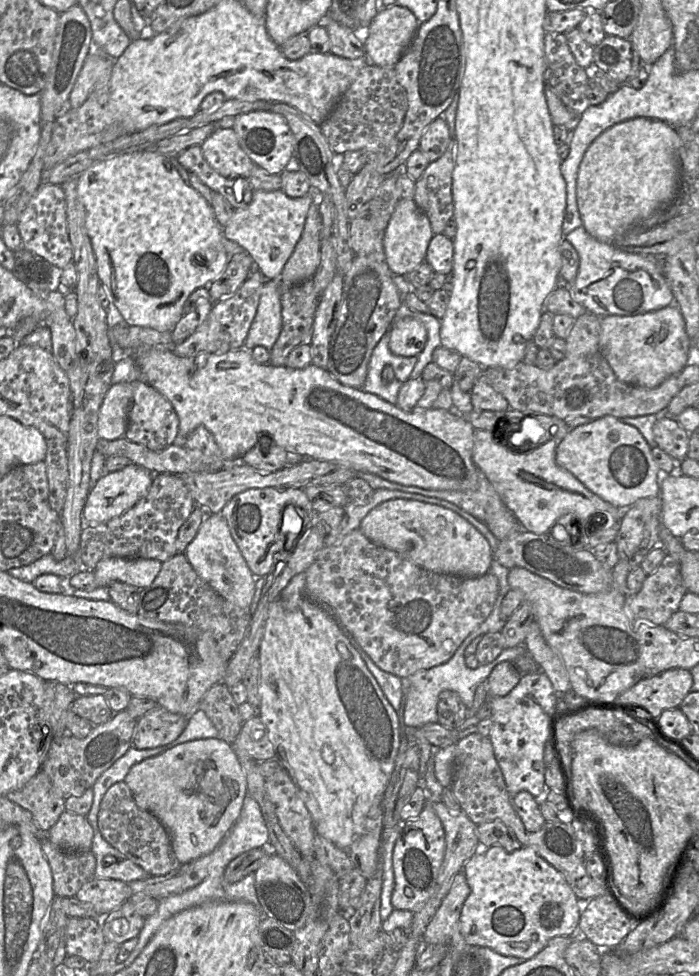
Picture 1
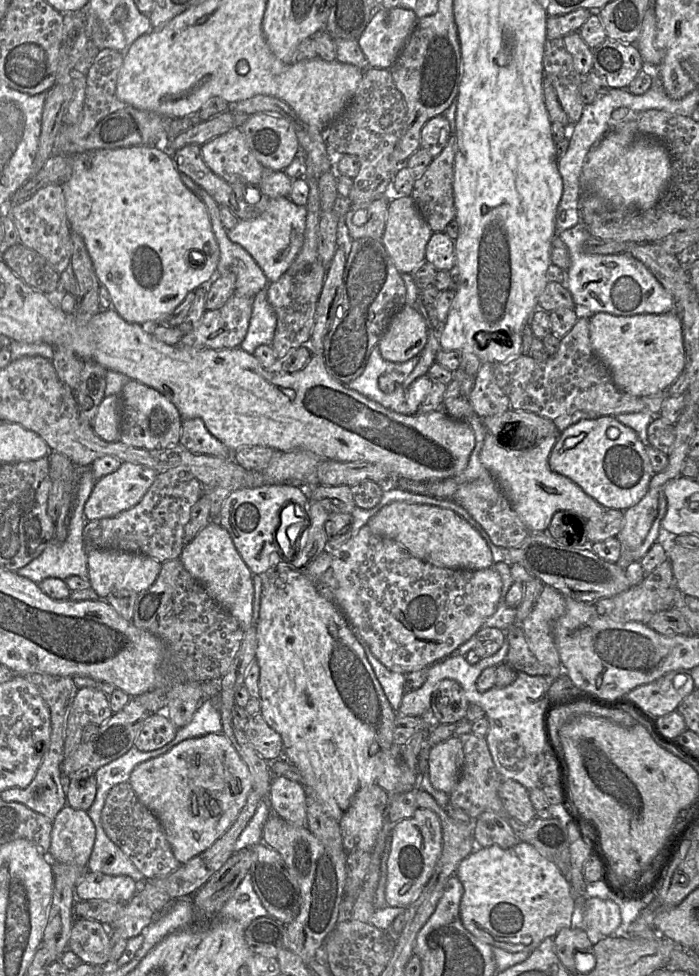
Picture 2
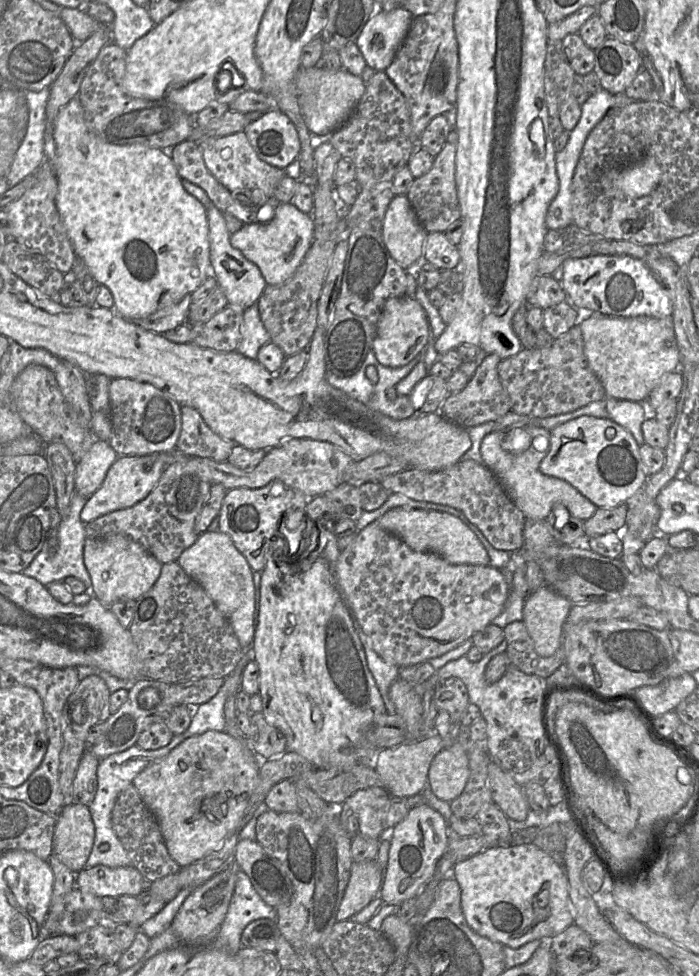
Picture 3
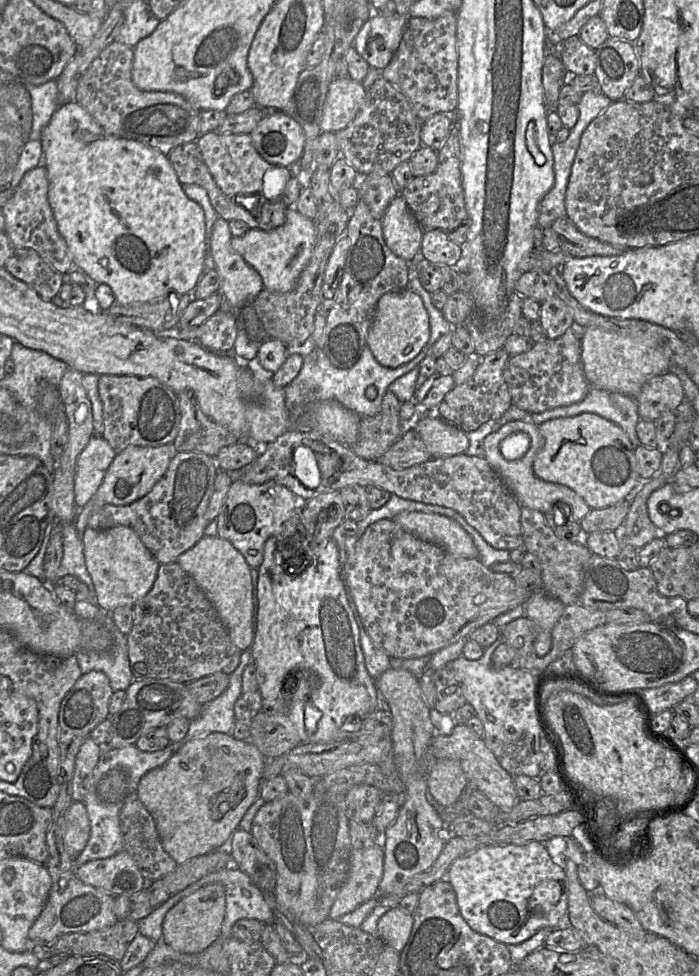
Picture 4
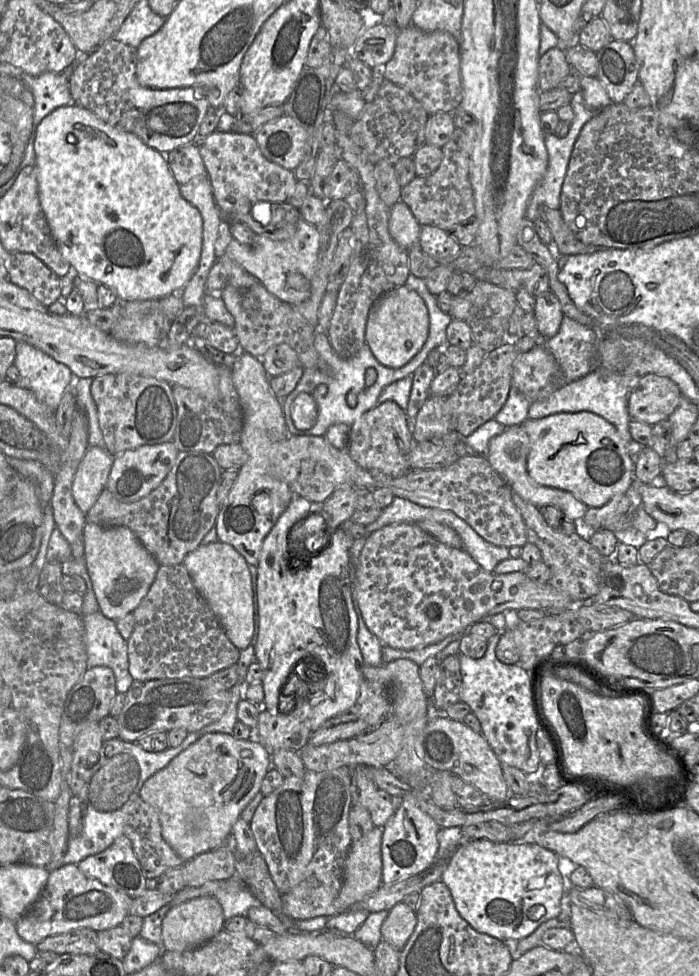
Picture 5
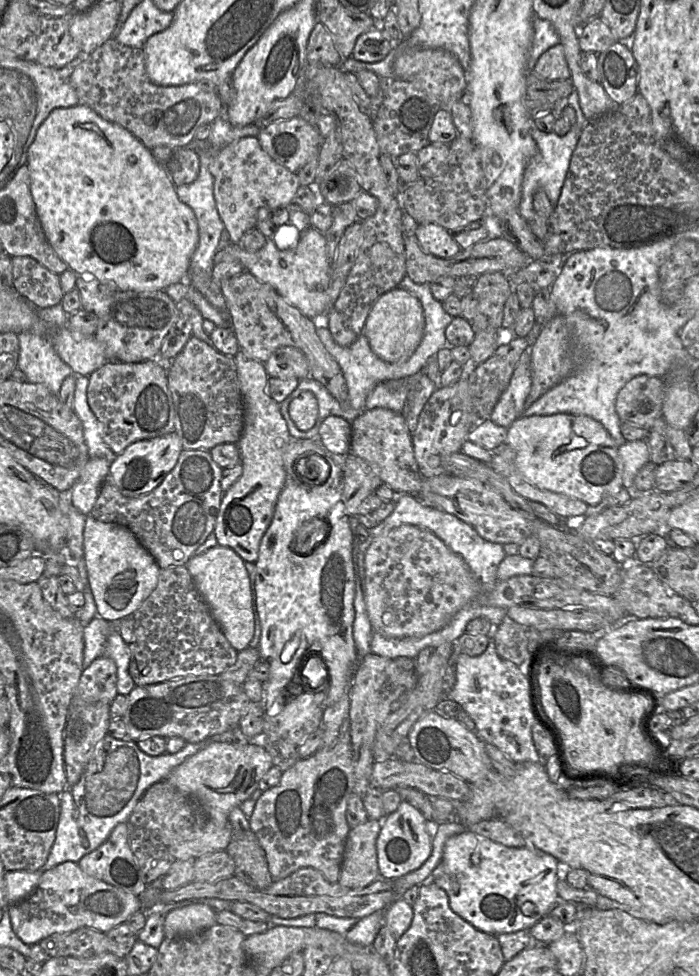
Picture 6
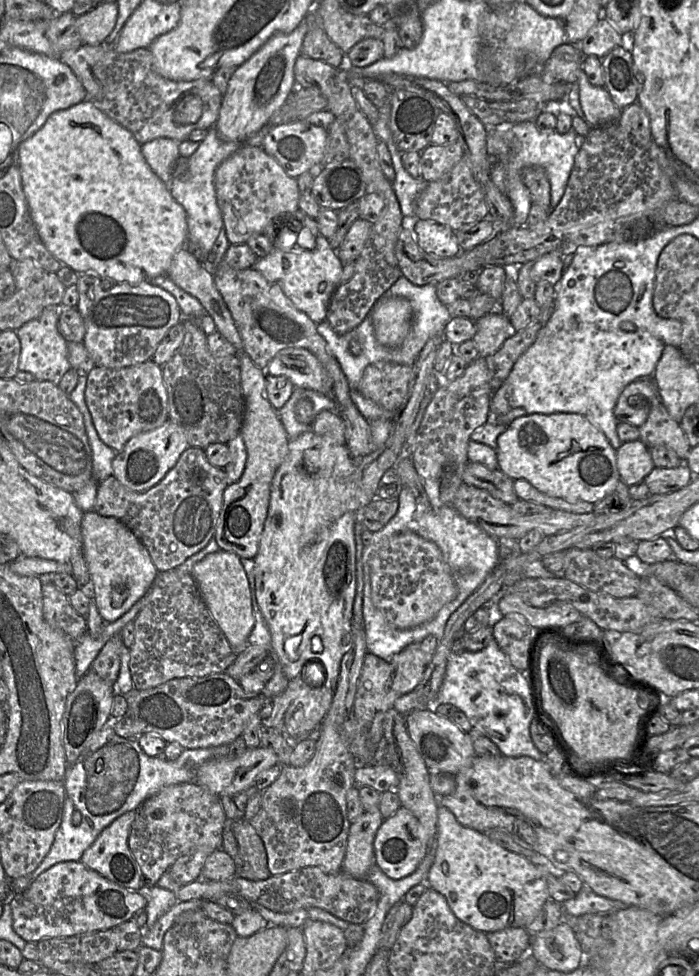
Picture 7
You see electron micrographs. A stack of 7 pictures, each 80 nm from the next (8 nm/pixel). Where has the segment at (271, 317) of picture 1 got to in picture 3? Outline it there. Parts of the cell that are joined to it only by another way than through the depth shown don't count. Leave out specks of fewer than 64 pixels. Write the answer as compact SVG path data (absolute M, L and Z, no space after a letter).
M257 303L244 310L240 335L236 351L251 360L256 360L260 348L271 341L261 321Z

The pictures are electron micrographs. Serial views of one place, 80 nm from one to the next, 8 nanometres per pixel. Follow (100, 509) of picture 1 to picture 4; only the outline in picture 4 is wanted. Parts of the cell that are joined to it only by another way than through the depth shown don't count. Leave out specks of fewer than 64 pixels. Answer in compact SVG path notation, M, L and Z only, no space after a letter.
M173 444L158 447L129 446L118 453L95 495L83 508L79 509L76 517L76 528L79 535L83 538L85 529L88 527L88 519L98 508L107 504L129 505L147 495L166 473L172 457L176 453Z

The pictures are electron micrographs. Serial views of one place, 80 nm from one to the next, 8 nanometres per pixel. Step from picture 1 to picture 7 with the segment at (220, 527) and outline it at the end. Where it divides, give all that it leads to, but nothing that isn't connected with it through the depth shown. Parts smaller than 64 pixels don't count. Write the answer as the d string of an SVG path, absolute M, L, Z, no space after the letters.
M219 550L196 563L191 575L211 616L239 654L249 645L248 637L255 625L249 581L241 559L235 553Z

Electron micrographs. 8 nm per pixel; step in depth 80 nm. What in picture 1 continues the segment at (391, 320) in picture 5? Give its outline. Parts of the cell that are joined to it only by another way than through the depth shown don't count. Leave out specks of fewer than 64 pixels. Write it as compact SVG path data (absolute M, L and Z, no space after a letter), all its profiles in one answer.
M406 317L395 321L389 329L389 349L394 355L418 356L425 348L426 342L426 328L414 318Z

